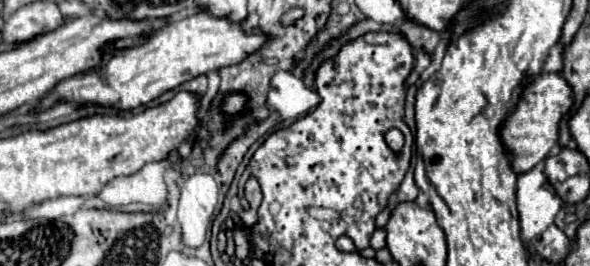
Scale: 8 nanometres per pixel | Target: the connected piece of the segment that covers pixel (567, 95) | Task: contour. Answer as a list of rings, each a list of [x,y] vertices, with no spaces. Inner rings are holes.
[[[542,73],[530,81],[522,91],[522,99],[514,113],[508,117],[506,125],[500,129],[506,149],[514,155],[512,169],[514,173],[526,173],[544,161],[558,143],[558,125],[560,119],[572,109],[574,93],[568,81],[560,73]]]

